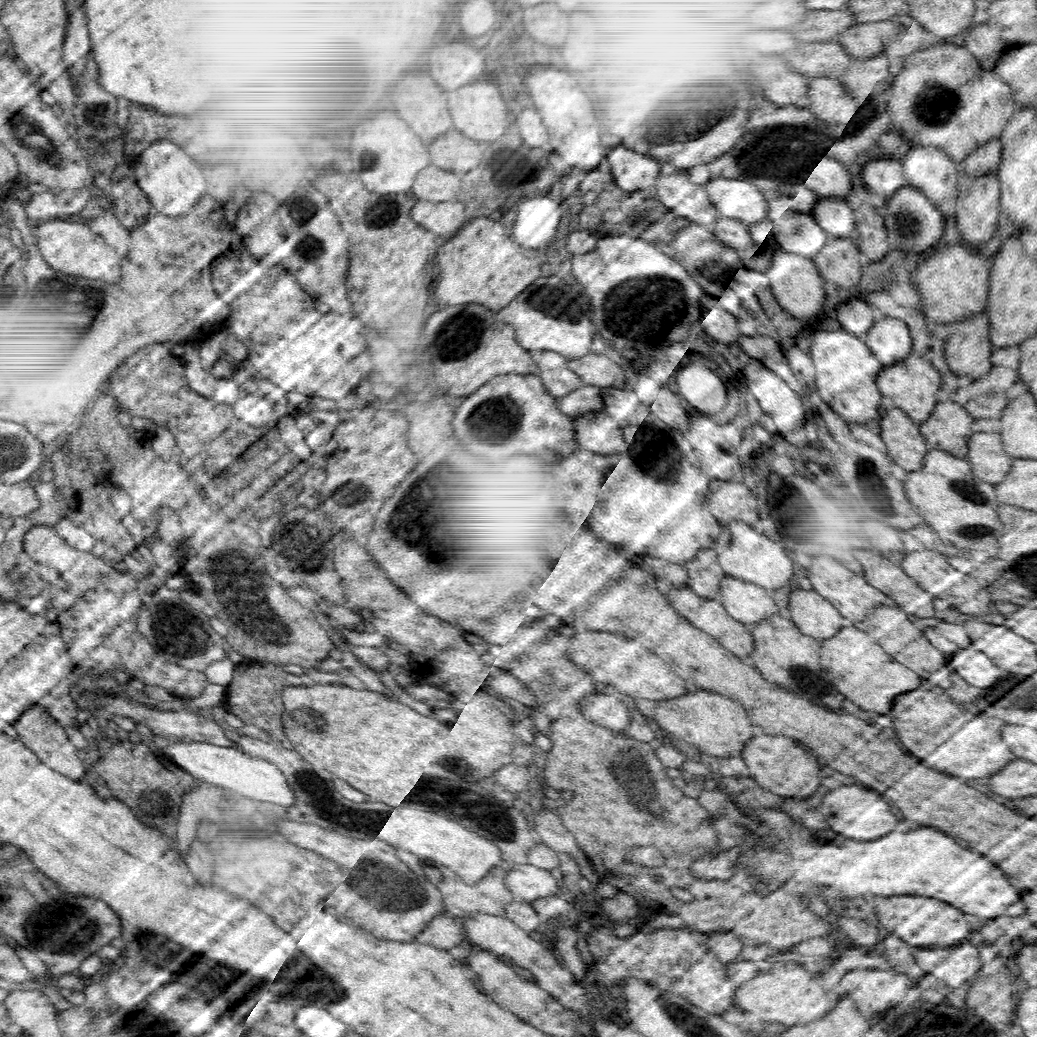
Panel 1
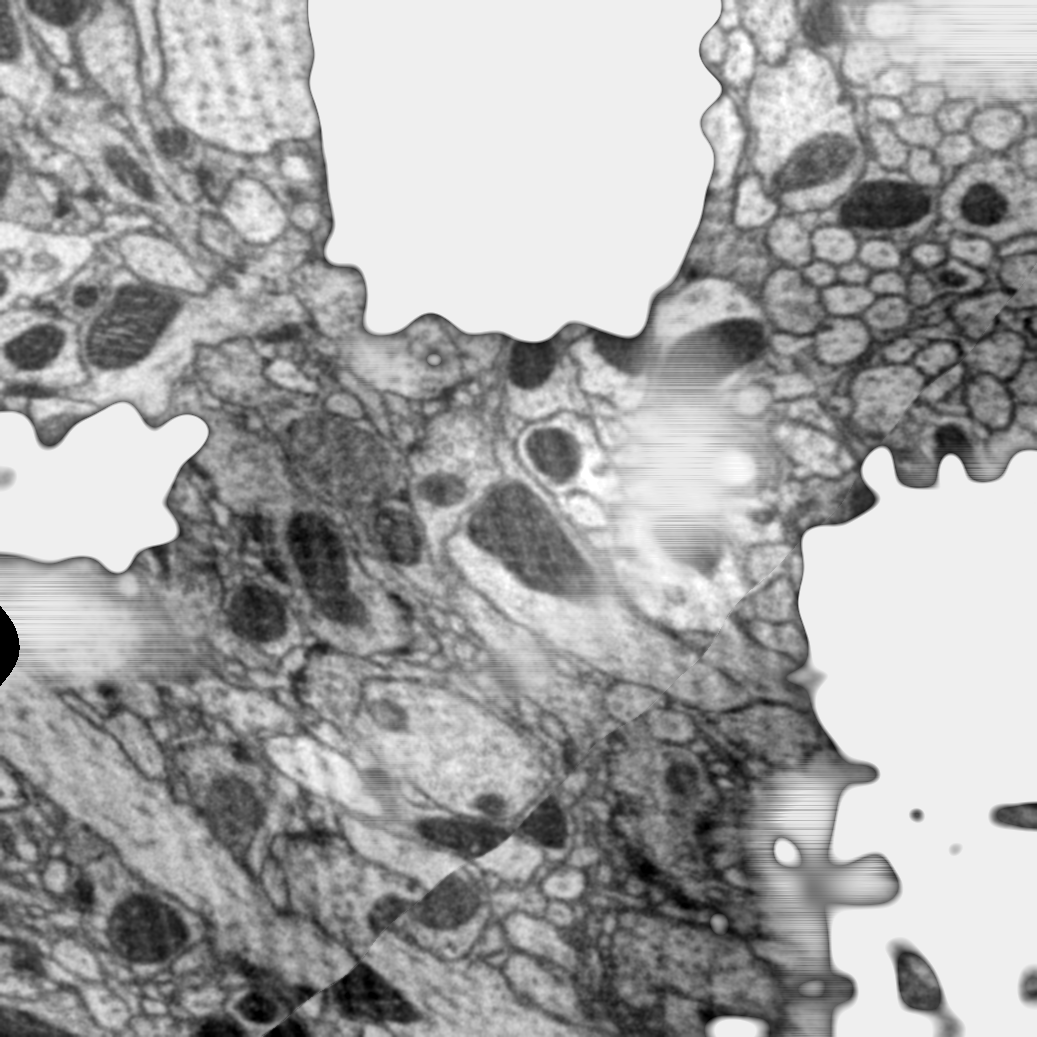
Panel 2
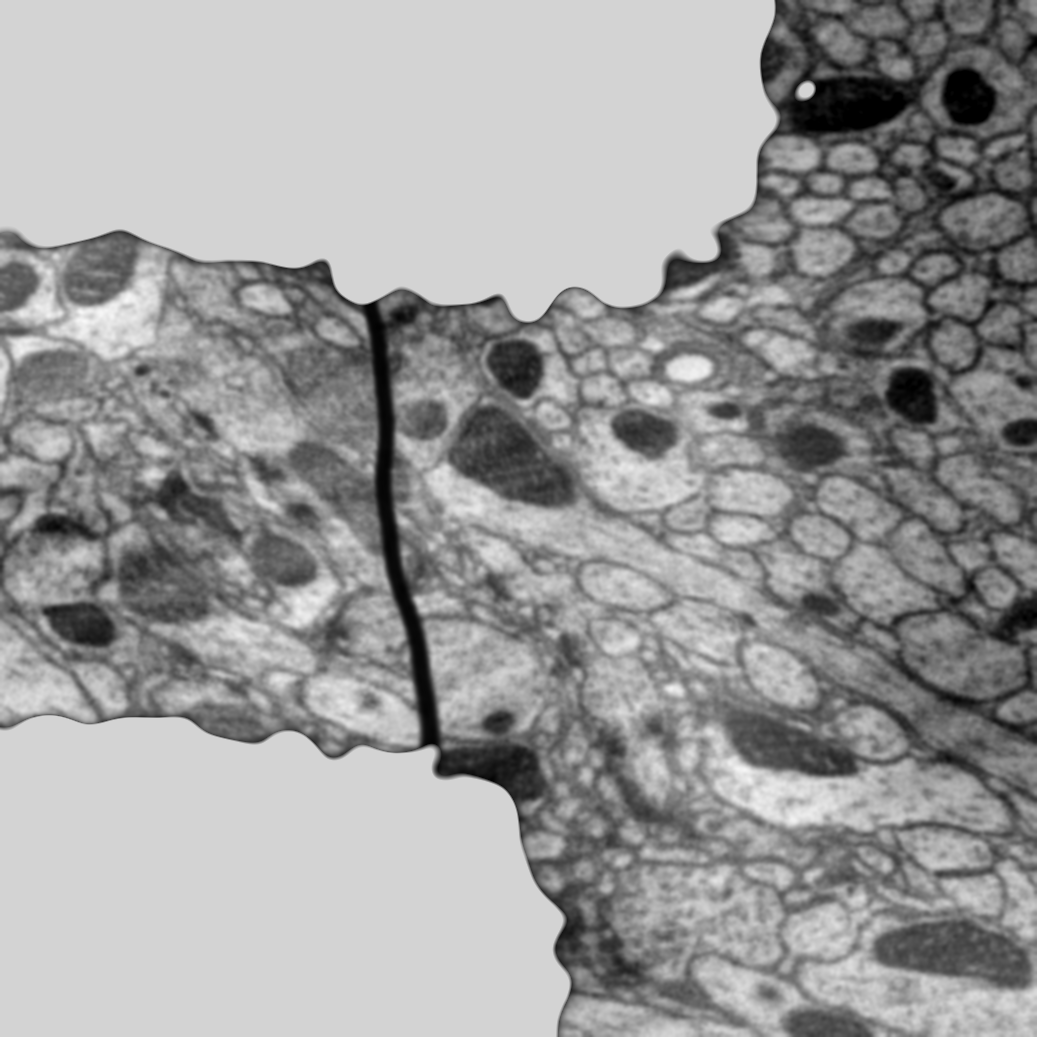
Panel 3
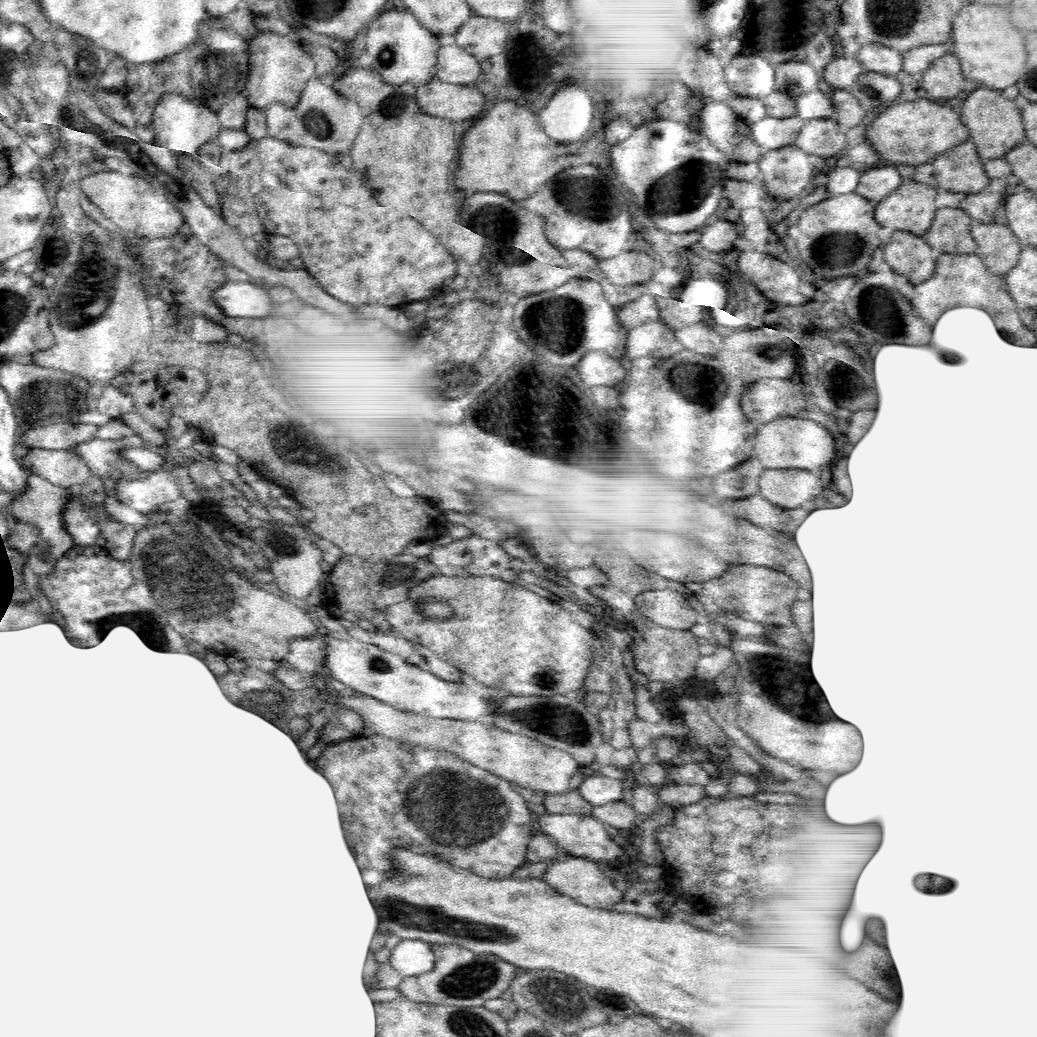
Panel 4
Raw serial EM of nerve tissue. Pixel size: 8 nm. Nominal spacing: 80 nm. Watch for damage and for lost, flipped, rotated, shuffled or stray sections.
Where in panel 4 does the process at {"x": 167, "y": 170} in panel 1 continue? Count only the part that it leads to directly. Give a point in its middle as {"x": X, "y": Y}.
{"x": 181, "y": 127}

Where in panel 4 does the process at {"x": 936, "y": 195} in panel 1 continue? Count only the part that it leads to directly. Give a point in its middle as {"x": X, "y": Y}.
{"x": 874, "y": 58}

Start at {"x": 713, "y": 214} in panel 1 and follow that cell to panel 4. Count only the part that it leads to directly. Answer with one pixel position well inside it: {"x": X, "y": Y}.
{"x": 699, "y": 68}

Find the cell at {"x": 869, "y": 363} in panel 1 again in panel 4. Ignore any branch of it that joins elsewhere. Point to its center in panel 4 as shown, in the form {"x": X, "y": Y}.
{"x": 838, "y": 236}

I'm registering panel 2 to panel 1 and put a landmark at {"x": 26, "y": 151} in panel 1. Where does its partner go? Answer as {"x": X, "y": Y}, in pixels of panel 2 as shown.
{"x": 107, "y": 167}

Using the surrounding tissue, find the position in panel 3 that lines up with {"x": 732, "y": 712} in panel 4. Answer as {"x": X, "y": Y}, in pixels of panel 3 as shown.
{"x": 679, "y": 755}

